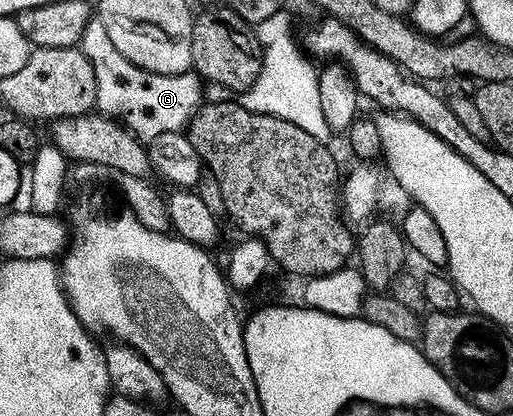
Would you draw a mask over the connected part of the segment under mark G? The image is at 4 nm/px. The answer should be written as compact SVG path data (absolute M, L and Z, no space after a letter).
M97 16L92 17L84 28L79 47L95 73L96 111L110 119L122 120L126 128L143 142L151 141L165 131L182 131L202 105L205 86L196 72L161 75L143 70L115 48Z

